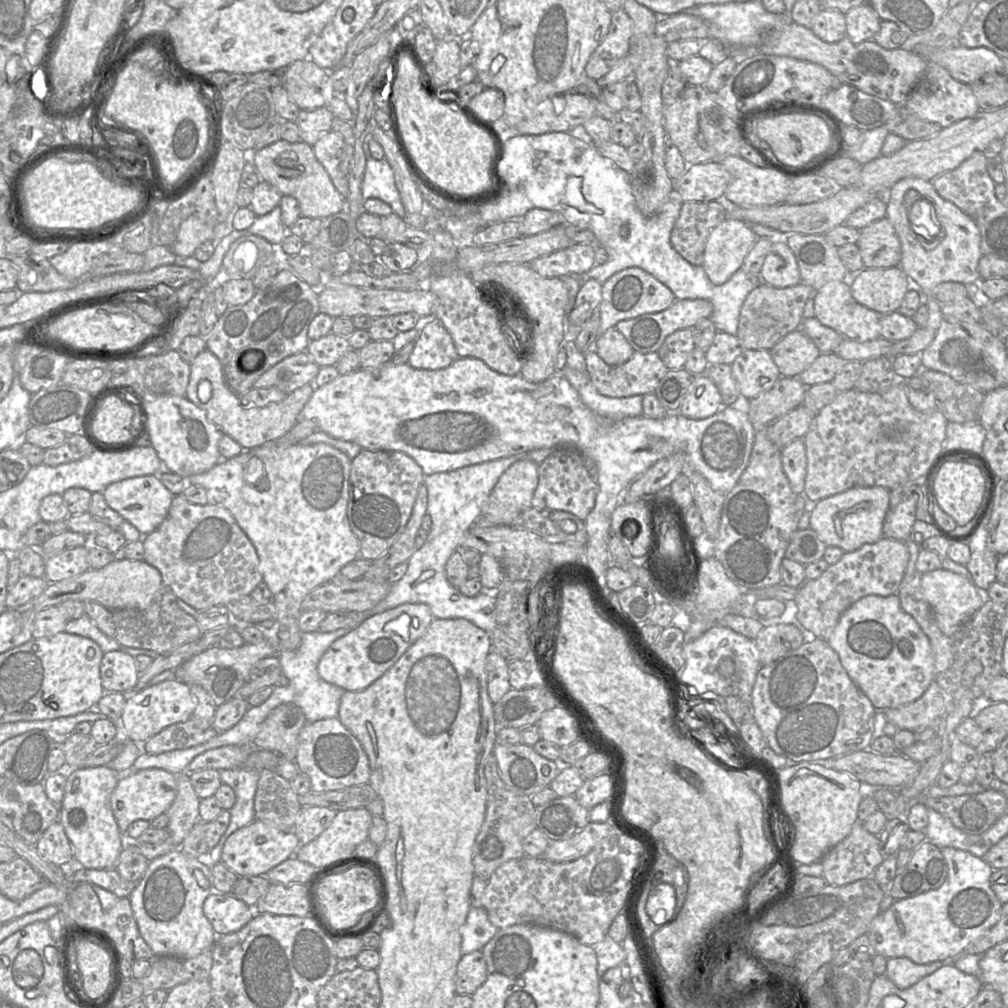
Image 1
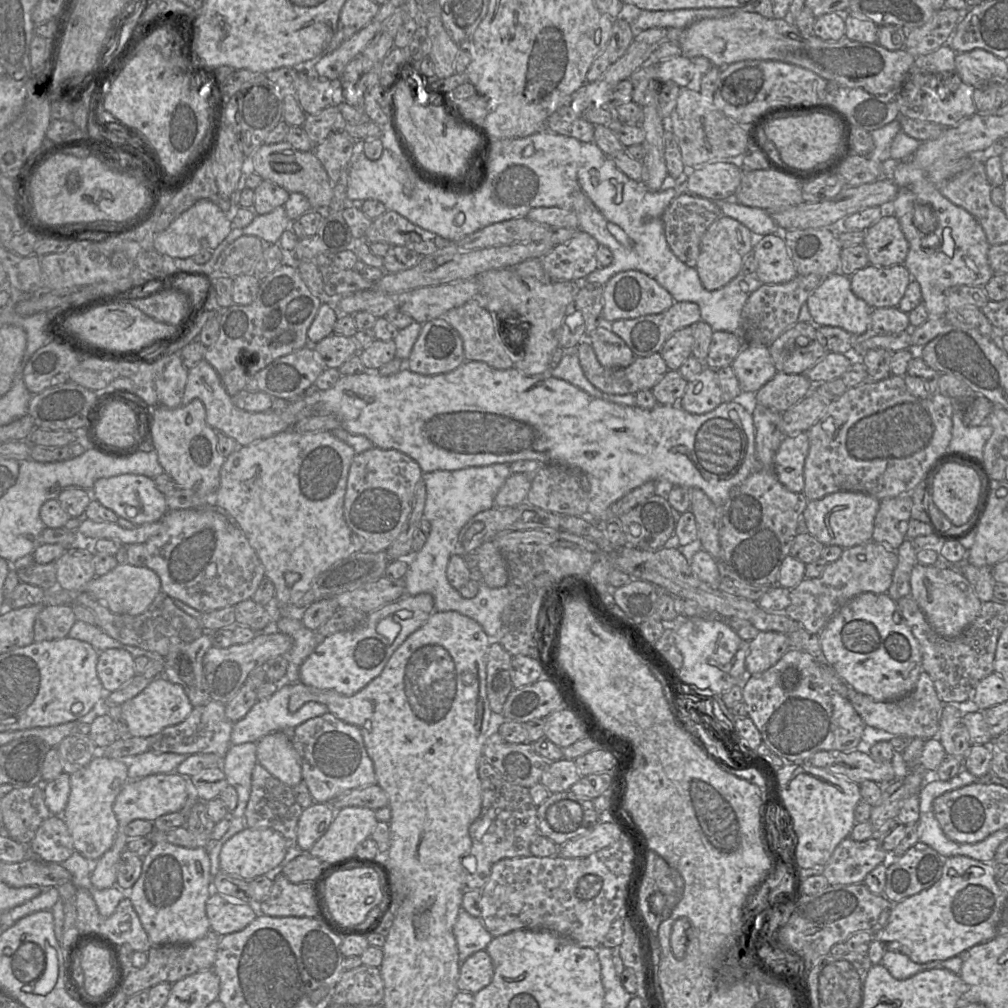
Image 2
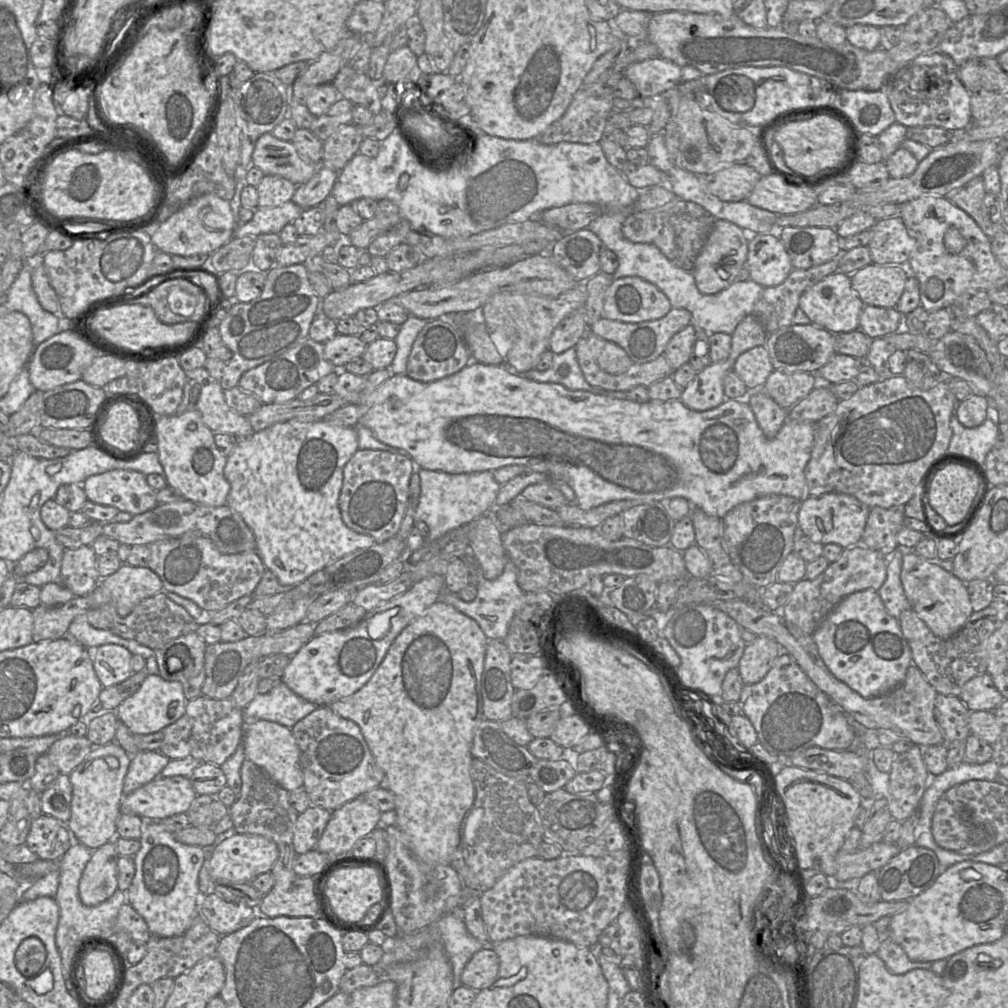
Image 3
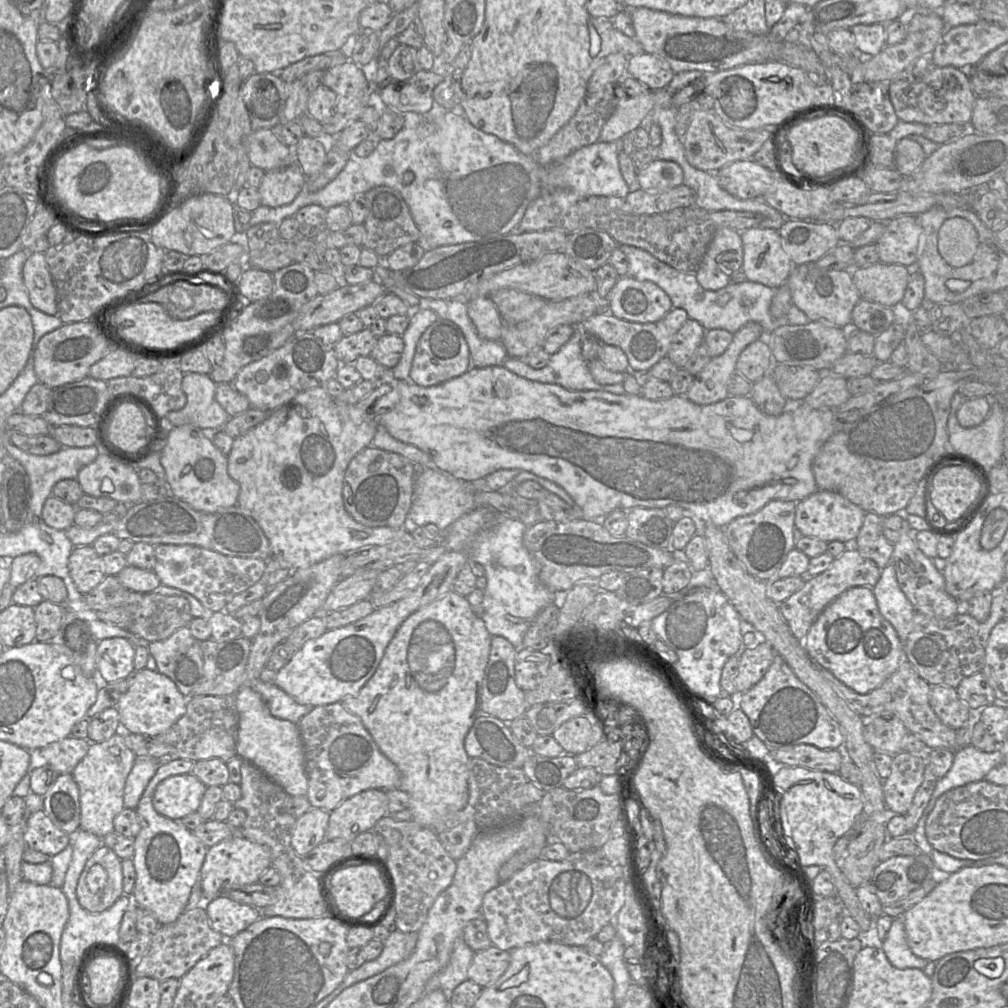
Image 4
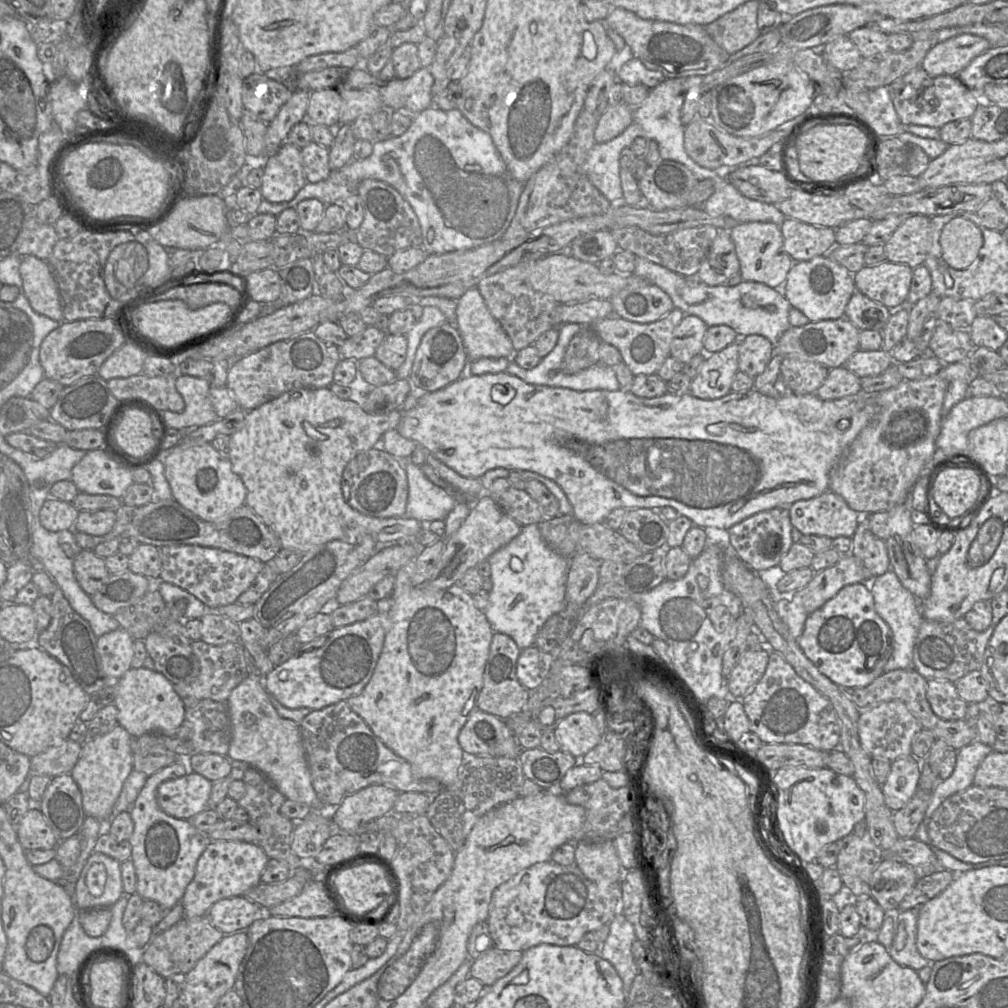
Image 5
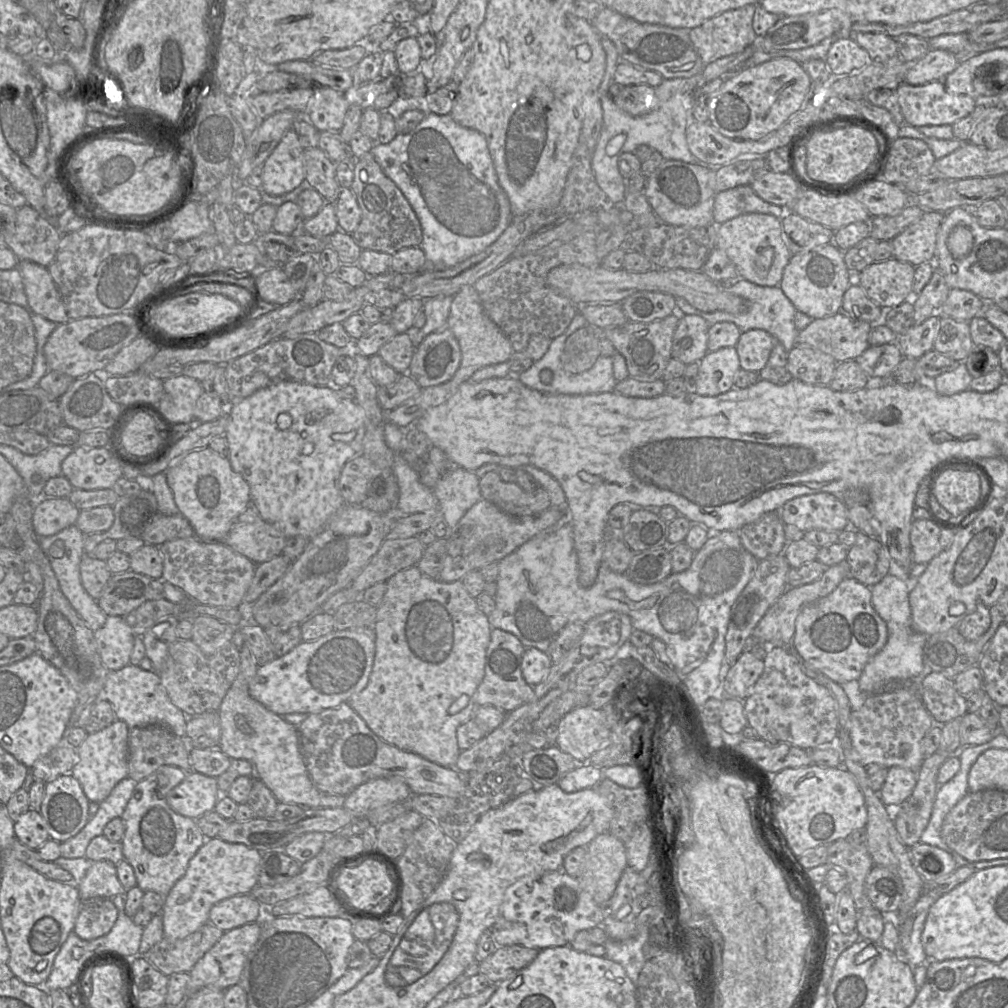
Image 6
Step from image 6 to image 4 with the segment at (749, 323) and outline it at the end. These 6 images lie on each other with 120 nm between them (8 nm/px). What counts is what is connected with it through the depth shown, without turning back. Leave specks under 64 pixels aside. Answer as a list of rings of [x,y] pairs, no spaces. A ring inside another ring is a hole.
[[[623,244],[618,245],[618,248],[628,259],[628,276],[638,281],[650,281],[659,286],[669,296],[673,307],[684,309],[688,317],[701,324],[706,331],[722,329],[735,334],[747,323],[756,322],[762,326],[766,336],[776,328],[777,322],[770,314],[774,289],[746,280],[740,284],[729,284],[717,291],[706,290],[698,283],[695,273],[678,271],[649,252],[634,246]],[[743,296],[749,296],[752,299],[752,307],[742,306]]]

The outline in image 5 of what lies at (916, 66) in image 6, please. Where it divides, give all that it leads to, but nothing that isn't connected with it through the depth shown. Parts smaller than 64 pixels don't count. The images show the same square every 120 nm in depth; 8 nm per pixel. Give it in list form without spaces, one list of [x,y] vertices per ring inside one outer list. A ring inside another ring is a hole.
[[[961,34],[936,43],[927,52],[921,67],[930,77],[955,76],[990,47],[988,40],[983,37]]]

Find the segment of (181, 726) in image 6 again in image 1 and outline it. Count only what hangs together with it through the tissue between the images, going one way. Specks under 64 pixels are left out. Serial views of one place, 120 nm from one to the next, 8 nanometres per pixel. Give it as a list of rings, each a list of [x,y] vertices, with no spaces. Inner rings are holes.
[[[176,678],[148,685],[126,700],[120,721],[120,735],[142,745],[166,727],[189,720],[195,708],[196,697],[190,686]]]

